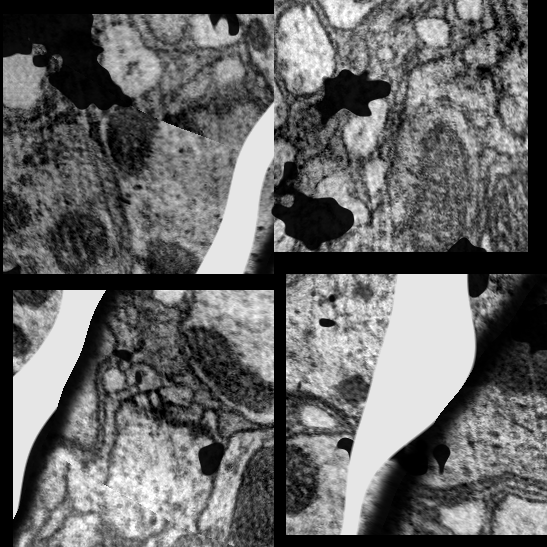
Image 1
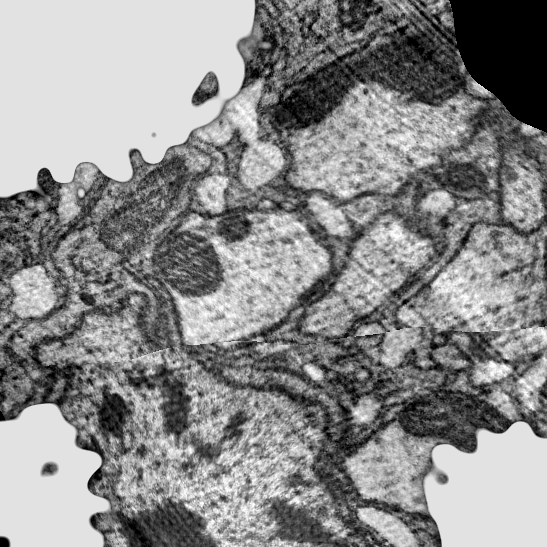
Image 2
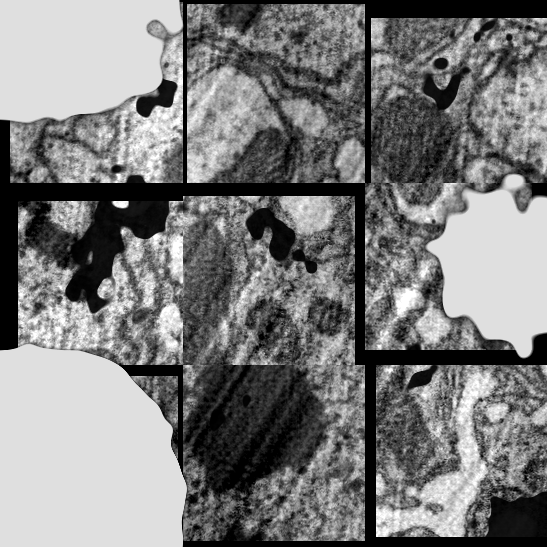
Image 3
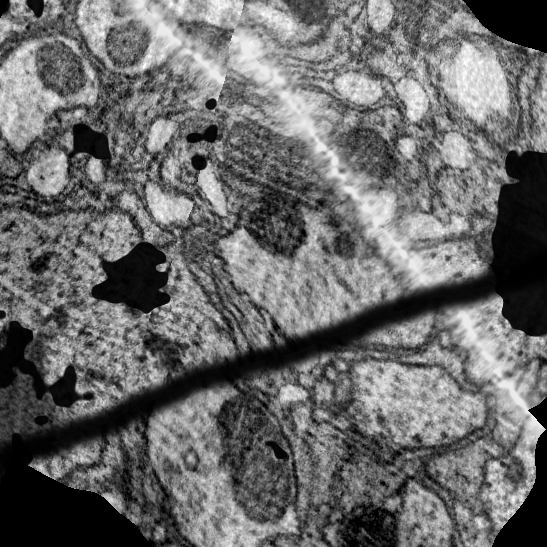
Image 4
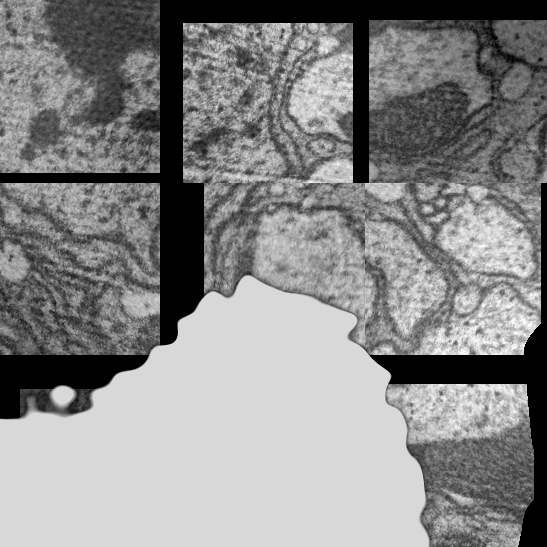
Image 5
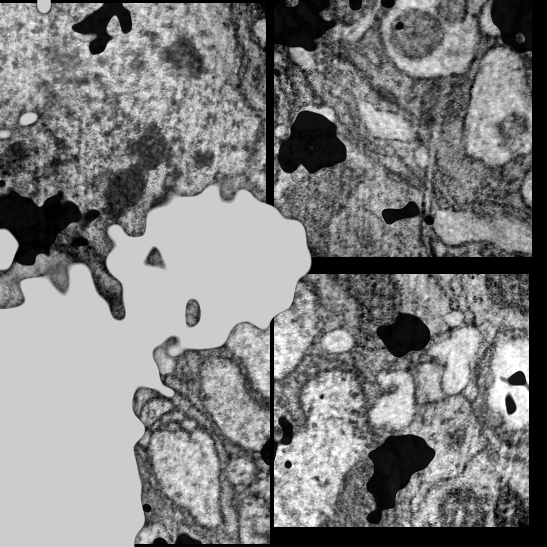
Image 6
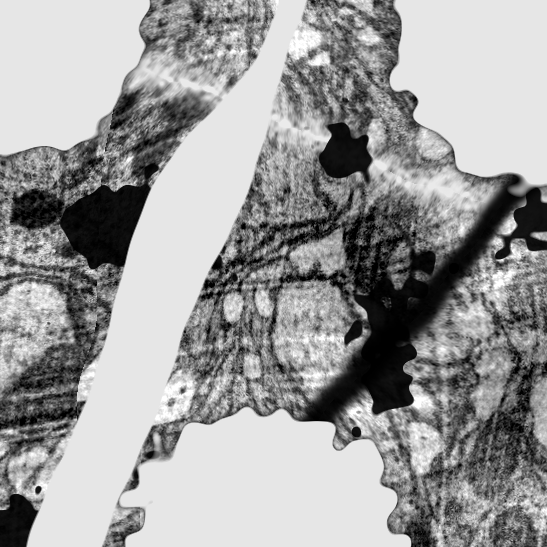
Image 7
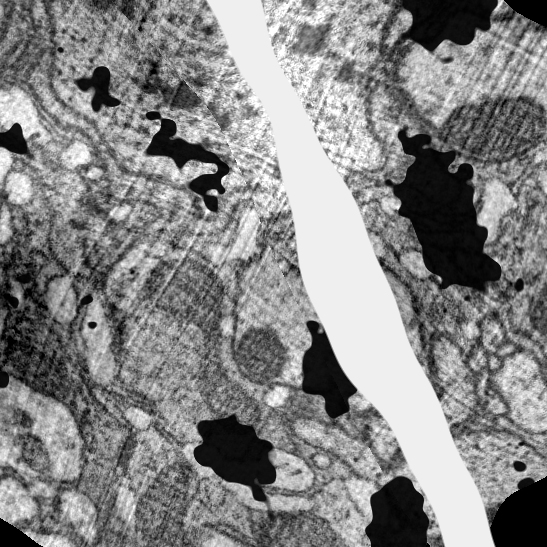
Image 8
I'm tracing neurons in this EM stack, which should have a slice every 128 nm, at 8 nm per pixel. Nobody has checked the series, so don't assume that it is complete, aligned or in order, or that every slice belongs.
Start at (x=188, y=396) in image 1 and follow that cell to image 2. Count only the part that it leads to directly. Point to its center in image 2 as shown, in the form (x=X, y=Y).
(x=449, y=356)

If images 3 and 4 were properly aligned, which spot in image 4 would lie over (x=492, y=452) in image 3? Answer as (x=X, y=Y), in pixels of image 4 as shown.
(x=385, y=67)

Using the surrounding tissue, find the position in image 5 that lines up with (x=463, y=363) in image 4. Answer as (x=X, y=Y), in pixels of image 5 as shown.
(x=485, y=282)

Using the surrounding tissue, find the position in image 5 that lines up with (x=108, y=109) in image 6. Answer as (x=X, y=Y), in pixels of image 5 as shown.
(x=135, y=77)

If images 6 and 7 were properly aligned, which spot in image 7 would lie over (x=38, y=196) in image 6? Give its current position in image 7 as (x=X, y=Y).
(x=51, y=241)

